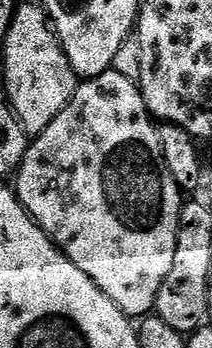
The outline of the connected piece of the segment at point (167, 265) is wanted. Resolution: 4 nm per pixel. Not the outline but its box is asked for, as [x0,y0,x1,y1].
[16,68,184,320]

